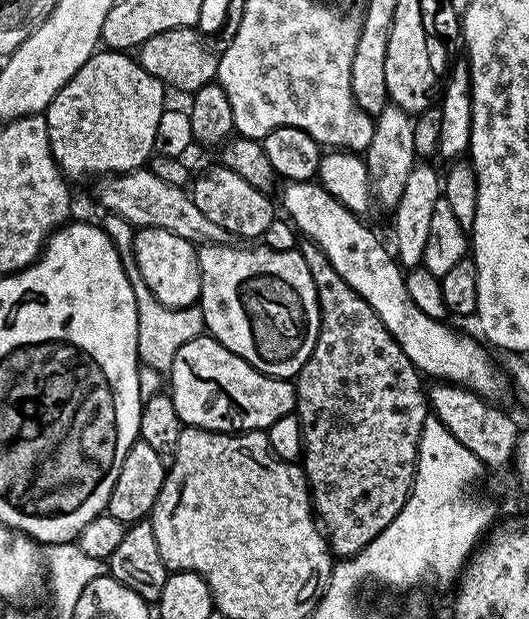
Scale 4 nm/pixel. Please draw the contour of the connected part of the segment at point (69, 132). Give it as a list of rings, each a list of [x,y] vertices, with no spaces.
[[[99,49],[87,60],[84,68],[80,68],[80,72],[76,72],[76,76],[72,76],[72,80],[68,80],[60,92],[56,92],[44,111],[52,156],[62,173],[67,179],[75,180],[85,174],[109,176],[143,169],[155,153],[156,127],[168,106],[166,94],[167,87],[156,80],[156,76],[144,72],[137,57],[121,50]]]

